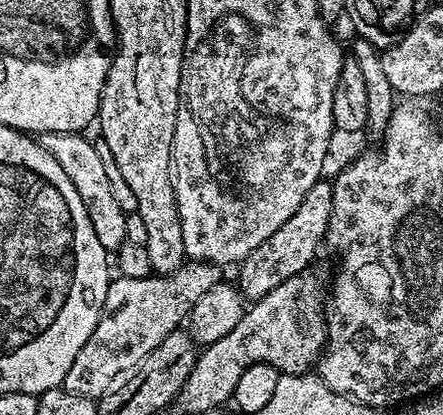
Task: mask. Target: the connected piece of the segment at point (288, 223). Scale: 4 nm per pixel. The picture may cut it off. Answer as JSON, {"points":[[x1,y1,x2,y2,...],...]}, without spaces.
{"points":[[320,179,313,187,309,187,309,195,301,199,301,207,261,243,261,247,254,249,251,254,238,266,239,281,237,288,244,298,258,299,269,295,273,287,281,287,285,279,293,279,298,273,312,264,311,261,318,251,319,245,324,244,331,218,331,208,333,207,332,182,327,179]]}

